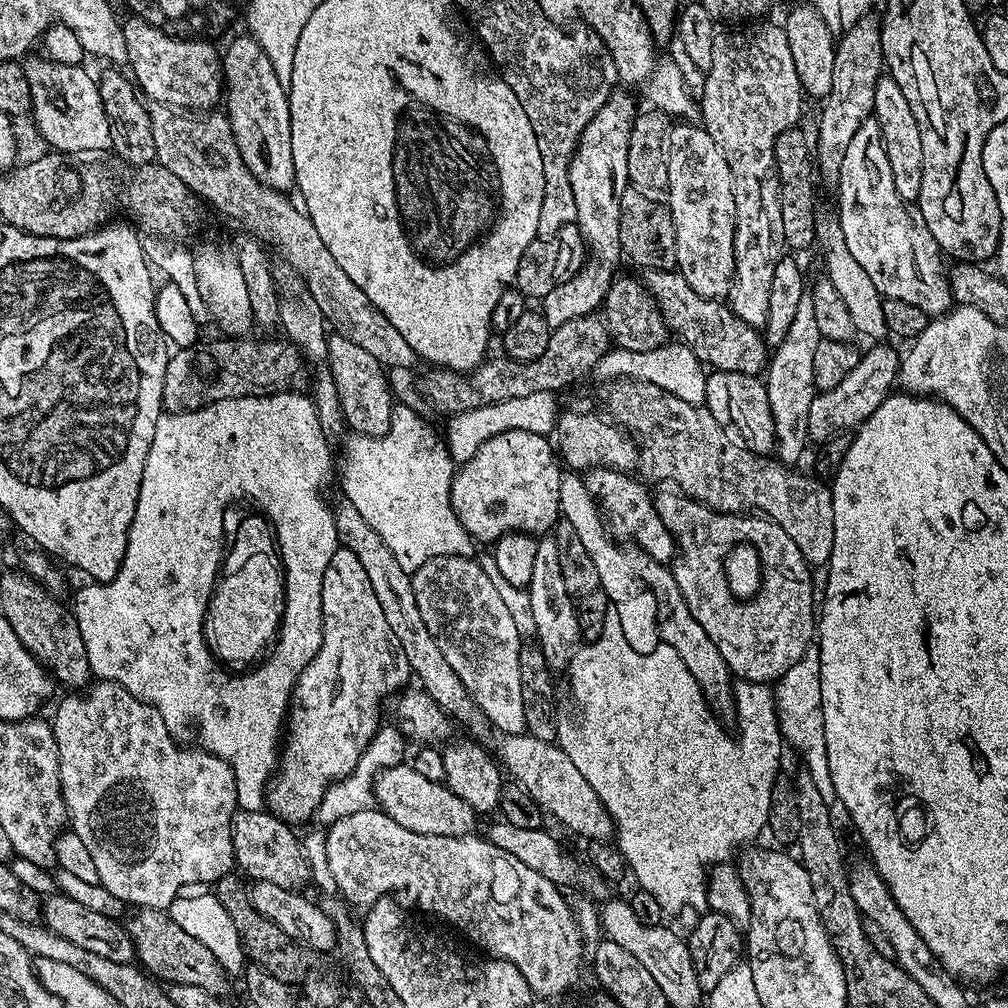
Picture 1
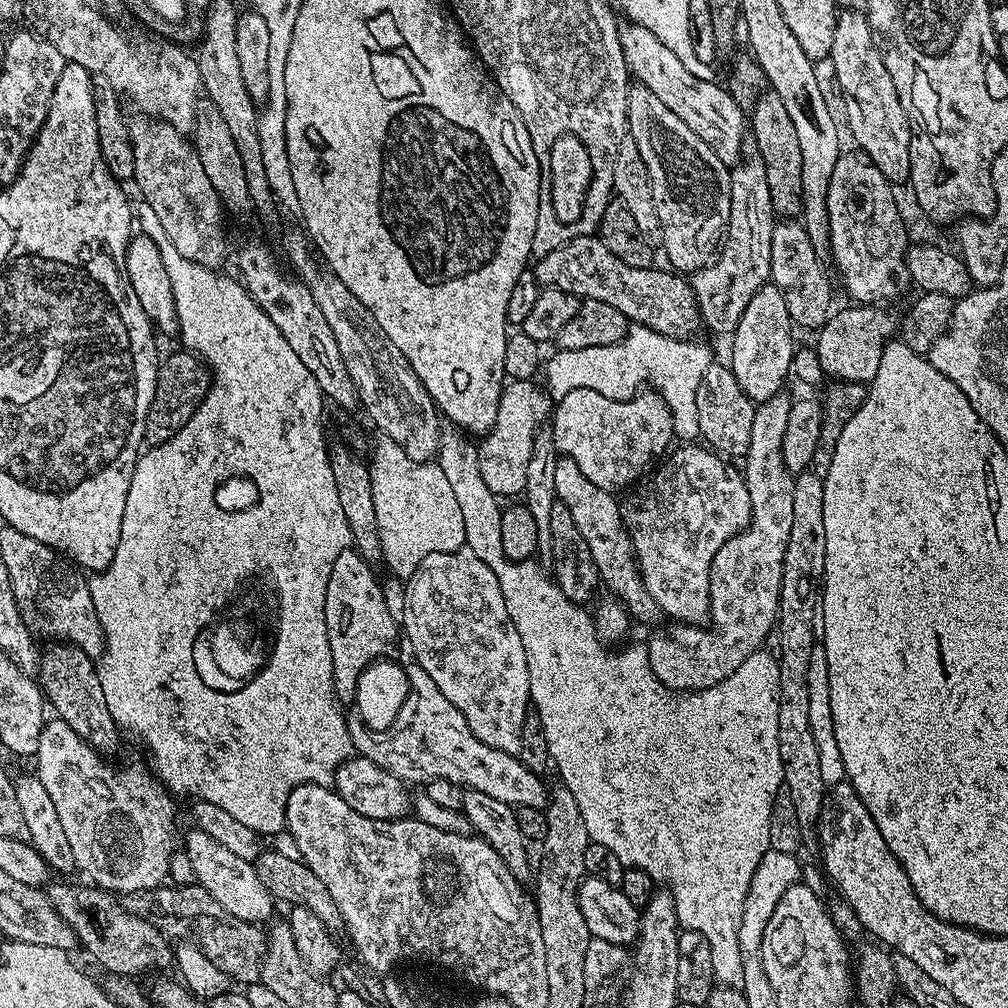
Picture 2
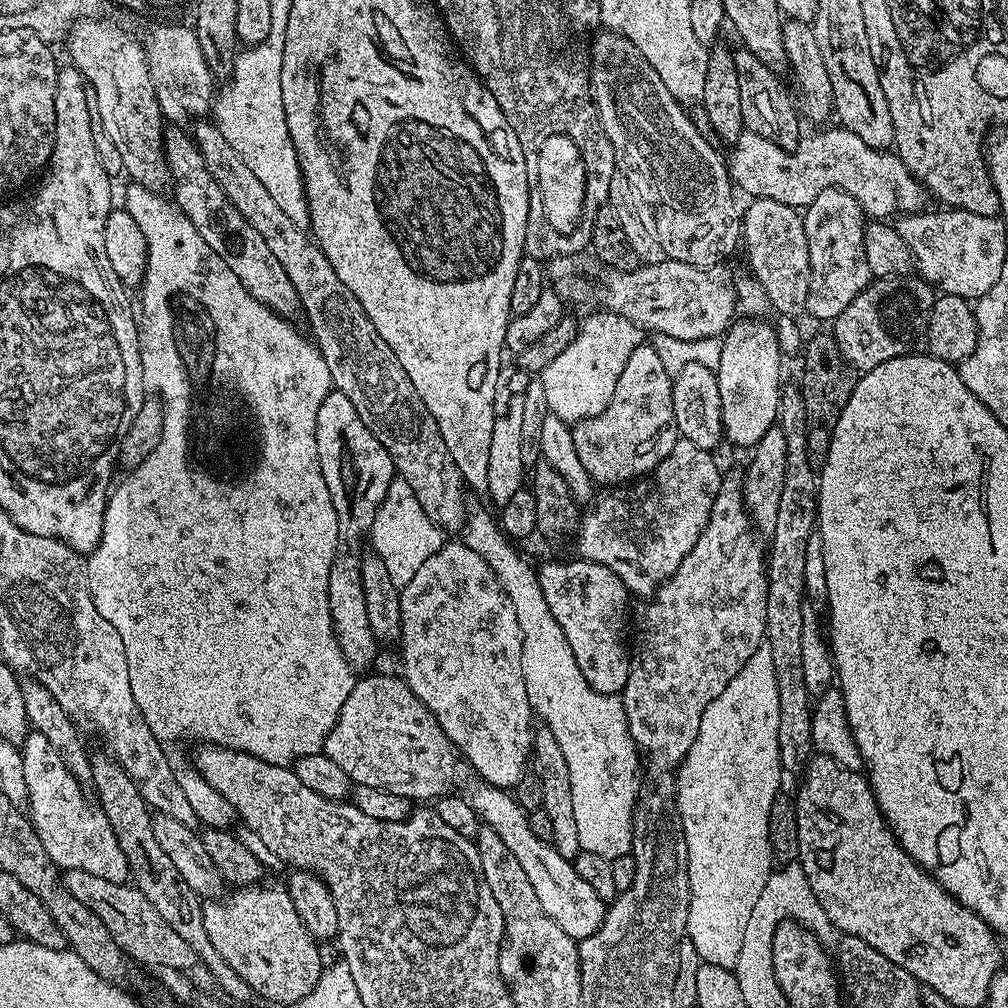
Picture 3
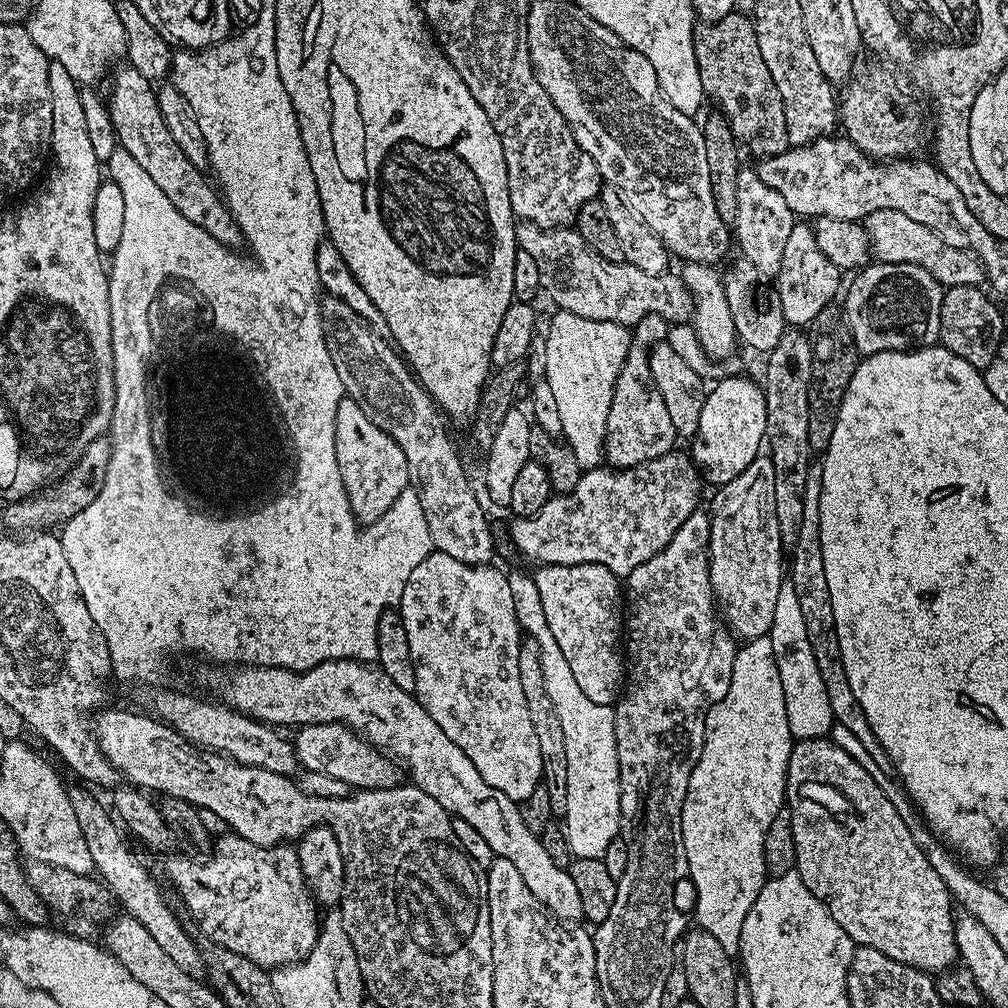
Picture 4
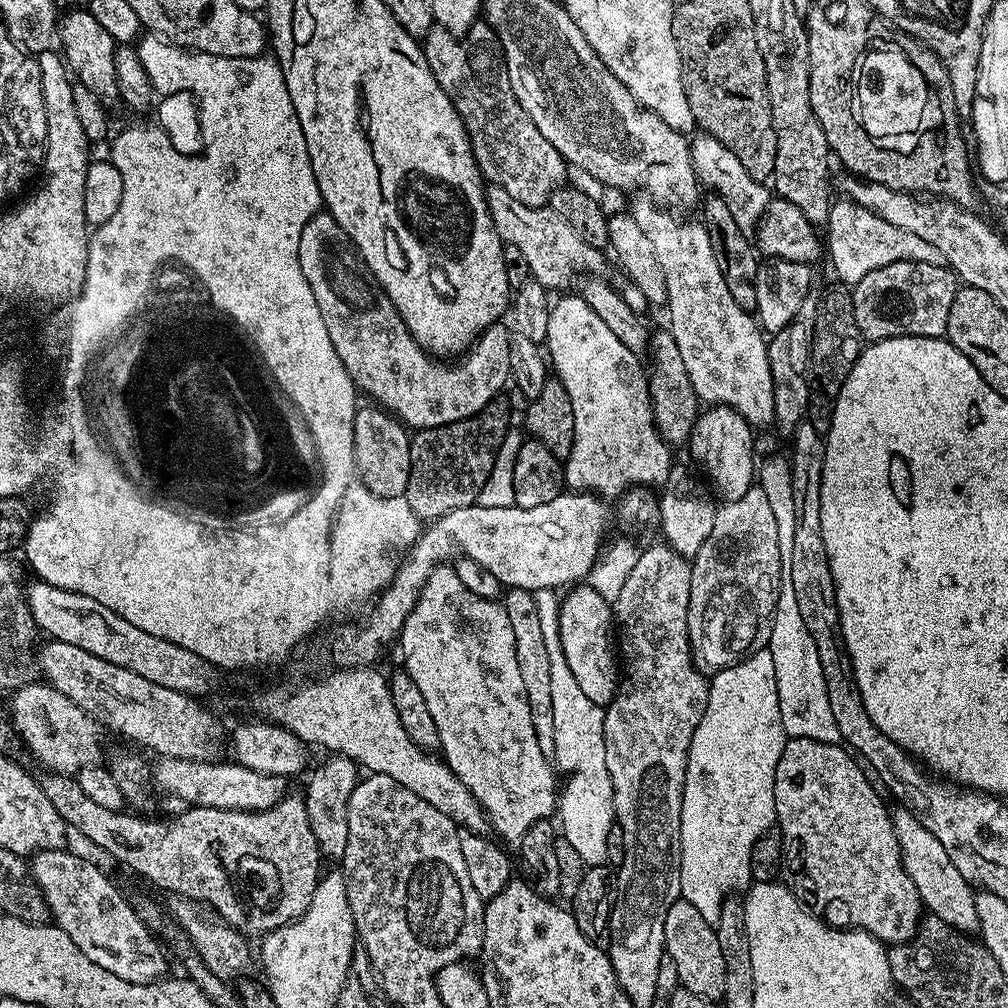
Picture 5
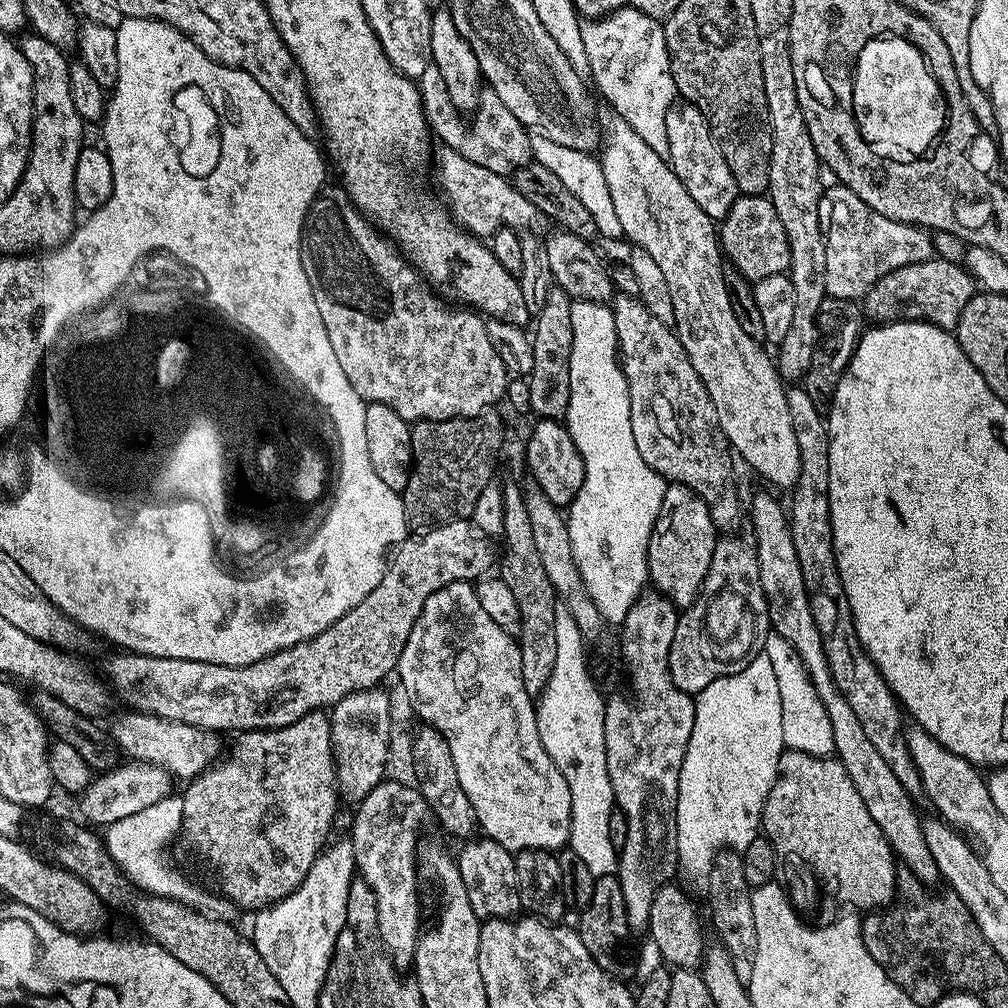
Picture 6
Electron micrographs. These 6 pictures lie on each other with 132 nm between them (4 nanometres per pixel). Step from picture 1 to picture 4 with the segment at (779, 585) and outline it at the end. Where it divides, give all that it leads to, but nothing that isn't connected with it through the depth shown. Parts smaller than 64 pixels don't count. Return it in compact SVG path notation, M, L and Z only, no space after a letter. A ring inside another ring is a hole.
M680 450L662 454L661 457L638 465L636 468L613 470L611 467L601 466L587 469L581 475L578 486L574 486L574 490L553 495L552 499L546 502L546 506L542 506L542 510L538 510L538 514L521 516L511 521L513 524L510 524L510 535L513 549L517 553L521 552L526 559L533 560L533 565L536 566L541 564L601 564L609 568L615 576L627 578L634 570L638 570L638 566L642 566L642 562L650 562L650 558L654 558L654 554L662 551L670 542L670 538L674 538L674 534L678 534L678 526L682 526L682 522L686 522L686 518L690 518L690 514L694 514L698 510L699 504L696 503L700 500L700 480L702 481L701 469L696 467L687 451L680 452Z

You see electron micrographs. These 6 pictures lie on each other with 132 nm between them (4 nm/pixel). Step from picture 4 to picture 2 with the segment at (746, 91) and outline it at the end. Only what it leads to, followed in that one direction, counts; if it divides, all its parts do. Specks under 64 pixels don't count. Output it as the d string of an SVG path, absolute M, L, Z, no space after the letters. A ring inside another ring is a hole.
M774 91L766 94L750 112L750 132L756 138L756 146L760 150L758 158L764 163L766 182L770 182L770 202L774 206L777 217L796 218L803 213L802 202L802 149L798 143L798 133L794 130L794 121L782 106L782 98Z

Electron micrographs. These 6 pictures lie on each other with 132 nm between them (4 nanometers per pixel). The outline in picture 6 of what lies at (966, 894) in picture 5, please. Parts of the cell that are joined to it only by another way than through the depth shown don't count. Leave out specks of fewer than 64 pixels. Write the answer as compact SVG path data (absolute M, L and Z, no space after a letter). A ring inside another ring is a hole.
M760 492L752 500L752 524L751 532L756 536L756 553L758 554L758 578L762 582L762 590L766 598L768 607L768 623L771 631L777 632L782 638L786 638L798 650L802 658L804 668L808 671L808 677L812 679L812 685L818 690L818 696L822 698L822 706L826 706L826 714L830 718L830 726L834 729L834 746L836 747L834 756L839 760L850 774L850 782L854 782L854 790L862 797L862 802L866 802L866 810L870 810L870 818L878 822L880 829L884 831L884 836L899 863L904 864L911 875L917 876L926 886L935 885L935 880L941 879L938 866L934 862L934 854L930 854L930 846L926 844L926 834L922 823L922 816L916 813L916 808L912 805L913 797L904 789L902 782L894 778L894 770L886 766L886 758L874 750L874 745L870 738L866 738L866 730L862 730L862 722L858 722L858 717L854 710L850 710L850 702L842 698L842 694L834 686L832 675L828 669L828 663L822 650L822 642L818 634L818 626L814 626L814 614L810 614L810 602L808 601L808 591L806 584L802 582L802 566L798 566L798 550L794 550L794 538L792 537L792 526L789 513L771 496L768 492Z

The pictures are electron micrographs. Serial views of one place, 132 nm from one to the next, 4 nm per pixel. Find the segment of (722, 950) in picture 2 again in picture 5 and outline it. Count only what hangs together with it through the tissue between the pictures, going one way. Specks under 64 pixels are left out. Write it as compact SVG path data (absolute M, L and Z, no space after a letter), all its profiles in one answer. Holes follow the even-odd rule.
M543 588L542 590L538 590L534 593L536 601L538 602L538 618L542 625L542 638L546 638L546 650L550 654L550 695L554 702L554 750L556 751L556 755L554 757L554 764L557 769L561 773L565 772L568 777L563 777L562 780L562 791L566 793L566 814L586 814L586 816L590 816L592 820L590 820L590 826L592 826L592 830L588 828L588 832L592 832L594 834L594 838L596 838L596 844L600 842L600 857L602 857L602 850L610 850L610 836L613 832L614 834L614 821L616 819L616 807L614 806L614 794L612 793L612 779L610 778L610 774L606 770L606 742L604 741L604 708L599 704L595 704L594 702L590 702L590 698L586 698L586 694L582 694L582 689L578 687L578 682L574 678L574 674L570 674L570 666L566 666L566 654L562 654L562 642L560 641L560 630L558 626L558 618L560 614L560 601L561 597L558 595L557 589L555 588ZM763 648L711 677L708 701L702 722L694 730L684 779L682 813L682 896L715 925L725 899L740 894L753 883L750 850L766 829L776 824L774 778L786 733L778 702L778 682L774 678L774 658Z

